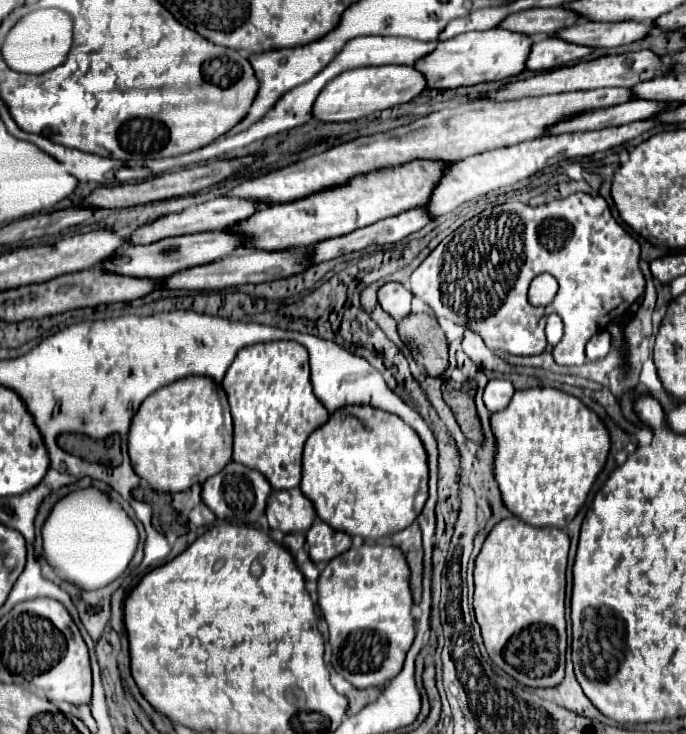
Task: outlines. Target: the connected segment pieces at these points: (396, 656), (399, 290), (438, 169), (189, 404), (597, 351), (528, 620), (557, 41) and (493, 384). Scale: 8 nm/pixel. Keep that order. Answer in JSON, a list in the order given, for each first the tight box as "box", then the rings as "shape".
[{"box":[318,544,416,688],"shape":[[[362,544],[336,556],[326,564],[318,578],[318,604],[324,612],[332,644],[332,668],[340,672],[354,688],[382,686],[400,674],[406,654],[416,636],[416,620],[412,616],[410,566],[400,548]]]},{"box":[378,282,412,322],"shape":[[[388,282],[378,290],[378,302],[380,306],[396,320],[400,322],[402,318],[406,318],[412,310],[412,292],[398,284],[398,282]]]},{"box":[232,160,452,248],"shape":[[[410,160],[398,166],[378,168],[374,172],[358,174],[346,184],[318,190],[306,198],[260,208],[254,216],[250,216],[250,220],[238,222],[238,226],[232,228],[246,228],[246,232],[254,232],[254,236],[258,236],[258,244],[254,244],[254,248],[308,248],[328,238],[346,236],[386,216],[396,216],[410,208],[426,206],[434,188],[440,184],[450,166],[452,162],[446,160]]]},{"box":[128,376,232,492],"shape":[[[188,376],[148,396],[132,420],[128,454],[134,472],[160,492],[180,492],[216,476],[232,460],[232,414],[224,388],[210,378]]]},{"box":[585,331,612,360],"shape":[[[608,331],[596,333],[585,348],[589,360],[598,360],[605,357],[612,348],[612,336]]]},{"box":[474,518,570,688],"shape":[[[518,518],[498,522],[488,534],[474,568],[474,612],[488,656],[516,682],[532,688],[558,686],[566,668],[566,562],[570,538],[560,528],[534,528]]]},{"box":[526,36,596,70],"shape":[[[546,36],[546,38],[536,38],[534,48],[530,52],[530,60],[526,62],[526,68],[530,70],[548,70],[556,66],[564,66],[568,62],[578,62],[590,56],[596,48],[592,46],[582,46],[582,44],[572,44],[556,36]]]},{"box":[484,380,516,412],"shape":[[[490,380],[488,386],[486,386],[486,392],[484,392],[484,404],[490,412],[500,412],[510,404],[514,392],[516,390],[514,390],[512,382],[508,382],[508,380]]]}]

